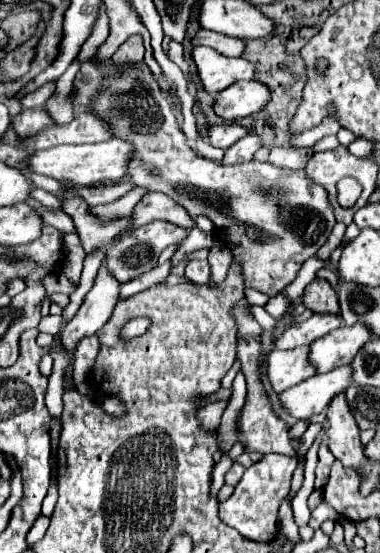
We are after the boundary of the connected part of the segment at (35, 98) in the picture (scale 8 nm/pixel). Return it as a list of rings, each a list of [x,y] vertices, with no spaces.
[[[54,82],[44,84],[42,88],[38,88],[38,90],[30,92],[28,96],[24,96],[20,104],[22,104],[22,106],[34,106],[34,108],[42,108],[42,106],[46,106],[46,102],[48,102],[48,98],[54,94],[54,90],[56,90],[56,84],[54,84]]]

